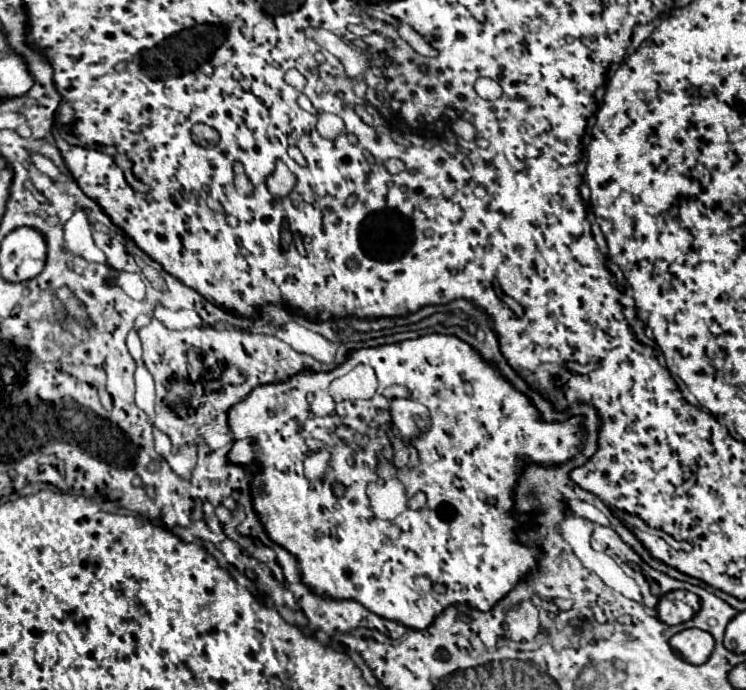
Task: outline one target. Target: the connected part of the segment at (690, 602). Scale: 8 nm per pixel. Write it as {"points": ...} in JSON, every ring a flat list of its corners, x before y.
{"points":[[672,590,658,598,656,616,664,624,680,624,700,610,700,598,688,590]]}

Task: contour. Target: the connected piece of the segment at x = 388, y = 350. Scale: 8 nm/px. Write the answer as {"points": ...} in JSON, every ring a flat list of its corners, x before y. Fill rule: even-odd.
{"points":[[428,334,428,336,422,336,422,338,416,338,416,340,406,340,406,342,400,342,400,344,390,344,390,346,378,346,378,348,362,348,362,350,356,350,348,356,348,360,338,366,336,370,332,372,300,372,296,376,292,376,288,382,282,382,282,384,268,384,268,386,258,386,250,392,250,396,236,404,232,410,230,410,230,424,232,424,232,430,234,430,234,446,228,454,228,460,232,464,238,464,238,466,250,466,250,464,258,464,260,470,256,470,256,476,252,480,252,496,254,496,254,510,260,514,260,520,264,524,264,530,268,532,270,540,284,546,288,552,292,552,296,558,298,558,298,564,300,564,300,572,302,572,302,582,308,584,314,592,318,592,320,596,330,596,330,598,350,598,350,600,358,600,362,606,366,606,368,610,372,610,374,614,382,616,382,618,388,618,388,620,394,620,394,622,400,622,408,628,416,628,416,630,424,630,432,624,432,620,450,604,454,602,466,602,478,610,490,610,492,604,496,604,502,596,506,596,524,576,526,572,530,572,532,568,536,568,536,560,538,560,538,550,532,548,532,546,526,546,526,544,518,544,514,540,514,528,518,526,518,522,526,522,526,516,518,518,512,514,512,506,514,506,514,486,518,482,518,476,520,472,524,470,524,466,528,464,542,464,542,466,560,466,564,462,568,462,576,452,578,452,578,444,580,444,580,432,578,432,578,426,580,426,580,418,570,418,566,422,554,422,554,424,546,424,540,420,540,414,538,410,530,404,530,400,520,394,506,378,502,378,494,366,490,366,488,362,484,362,480,358,478,352,474,352,466,342,458,340,456,336,442,336,442,334],[366,362,366,366,374,368,376,372,377,385,376,394,378,394,378,388,382,386,382,394,384,390,392,388,392,386,400,386,404,390,408,390,408,396,410,400,416,400,420,404,424,404,428,408,428,414,430,414,430,428,412,438,410,440,410,446,412,450,418,454,418,464,410,470,412,476,414,476,414,482,416,486,426,494,426,504,420,508,420,510,404,510,396,520,382,520,374,516,372,508,370,508,370,500,368,500,368,494,366,494,366,488,362,484,362,480,350,480,346,482,348,484,348,490,344,494,344,498,336,498,330,490,330,486,320,480,320,482,310,482,306,476,304,476,304,460,306,460,306,440,308,438,314,438,314,440,320,440,324,446,328,448,334,448,340,446,340,442,356,442,356,432,350,432,350,428,346,430,344,425,346,422,346,412,344,412,344,422,340,420,340,412,334,410,330,414,330,402,332,402,332,396,328,392,328,386,332,380,348,374,354,366]]}

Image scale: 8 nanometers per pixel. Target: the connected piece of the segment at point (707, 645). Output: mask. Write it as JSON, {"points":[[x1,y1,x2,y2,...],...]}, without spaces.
{"points":[[686,628,670,638,670,648,690,664,704,664,714,650,714,638,700,628]]}

